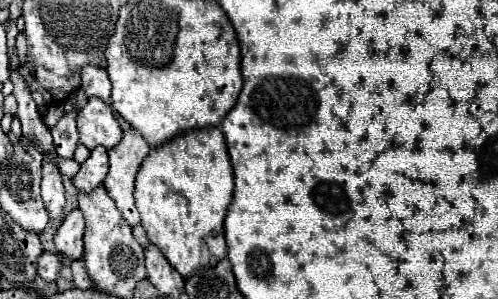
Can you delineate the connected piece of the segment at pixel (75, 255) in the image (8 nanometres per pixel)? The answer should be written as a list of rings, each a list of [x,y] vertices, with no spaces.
[[[74,209],[66,215],[62,225],[58,227],[54,235],[54,245],[60,255],[72,261],[82,259],[82,253],[84,253],[82,237],[84,237],[84,217],[82,217],[82,211]]]

